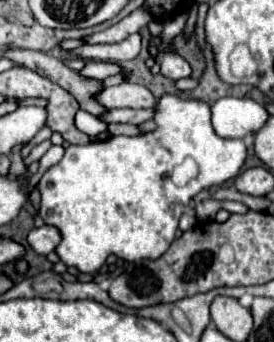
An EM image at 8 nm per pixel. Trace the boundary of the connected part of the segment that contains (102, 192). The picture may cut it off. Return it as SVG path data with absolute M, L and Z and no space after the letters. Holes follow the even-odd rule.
M167 94L157 102L155 122L157 128L143 136L113 136L107 140L93 140L85 146L69 146L63 160L41 176L39 216L45 220L45 224L61 230L63 240L55 252L67 266L75 266L81 272L93 274L101 268L109 254L115 254L125 262L157 260L175 238L183 206L203 188L219 186L239 174L245 162L245 144L243 140L225 140L215 134L211 126L209 104ZM187 156L195 158L199 164L199 174L187 186L175 186L171 180L171 170Z

